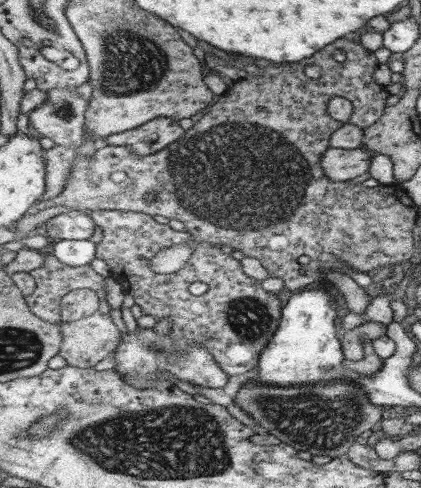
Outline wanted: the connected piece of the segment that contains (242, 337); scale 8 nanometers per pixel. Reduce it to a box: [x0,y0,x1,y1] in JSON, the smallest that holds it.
[90,210,282,375]

